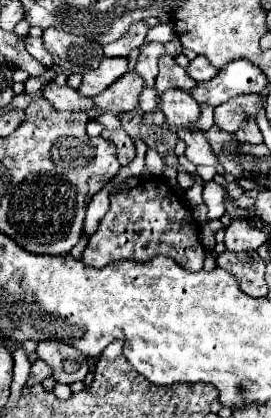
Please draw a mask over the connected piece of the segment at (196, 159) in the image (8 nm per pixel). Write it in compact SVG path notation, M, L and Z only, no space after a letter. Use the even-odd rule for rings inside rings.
M186 129L177 131L177 136L186 143L185 156L195 166L217 166L218 157L214 155L203 132L192 133Z

